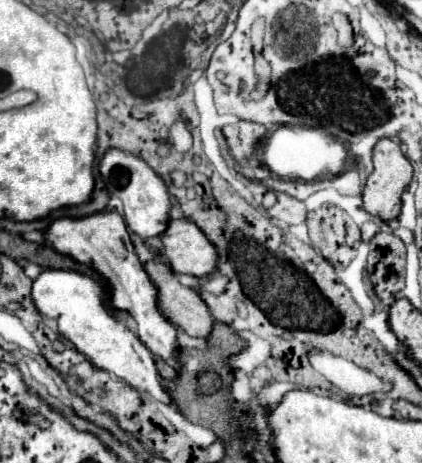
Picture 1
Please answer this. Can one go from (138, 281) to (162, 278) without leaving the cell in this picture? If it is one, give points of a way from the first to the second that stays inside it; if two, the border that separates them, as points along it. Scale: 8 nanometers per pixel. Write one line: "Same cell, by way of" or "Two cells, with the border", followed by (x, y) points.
Two cells, with the border (143, 263), (145, 272), (147, 272), (153, 284), (155, 284), (155, 288), (157, 288), (157, 306), (161, 310), (161, 314), (178, 329)

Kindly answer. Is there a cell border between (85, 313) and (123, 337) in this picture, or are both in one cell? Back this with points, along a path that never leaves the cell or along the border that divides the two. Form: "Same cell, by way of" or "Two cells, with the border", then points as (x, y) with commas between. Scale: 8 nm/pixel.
Same cell, by way of (104, 329)

